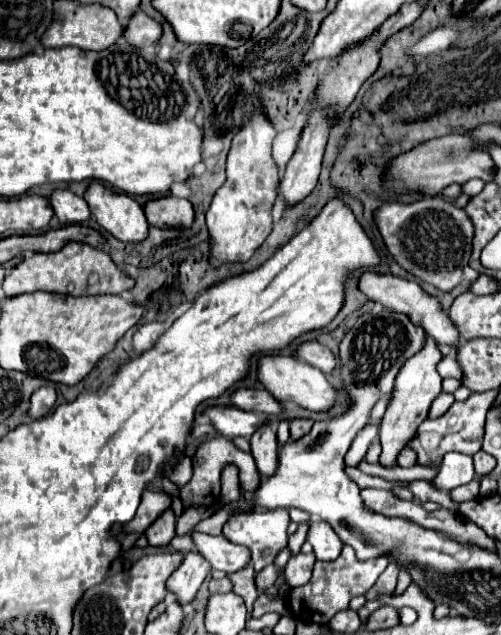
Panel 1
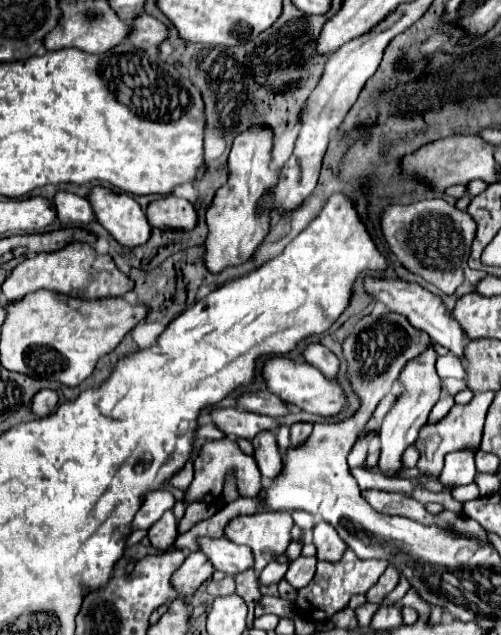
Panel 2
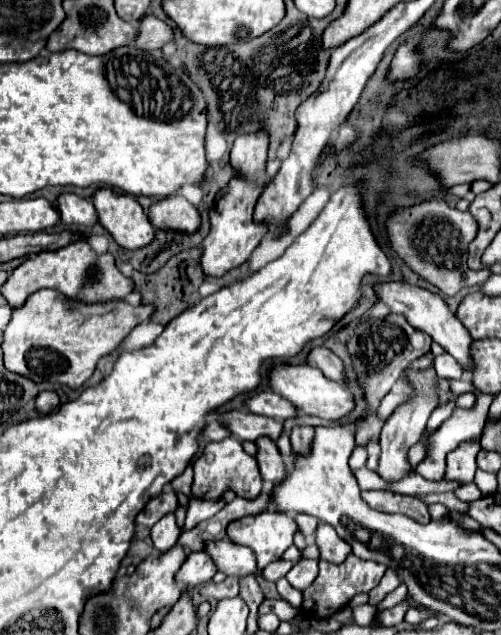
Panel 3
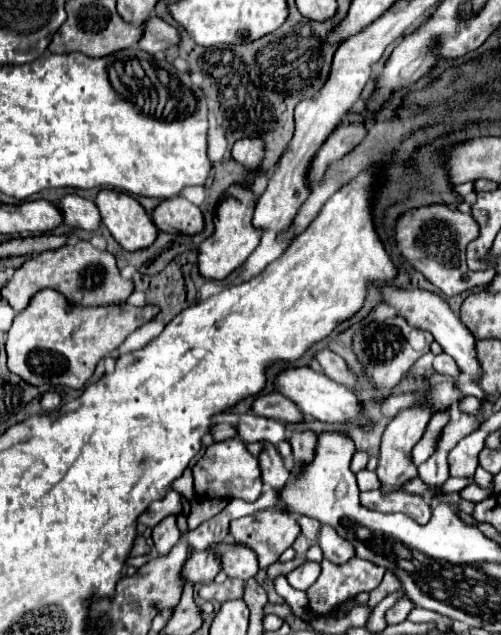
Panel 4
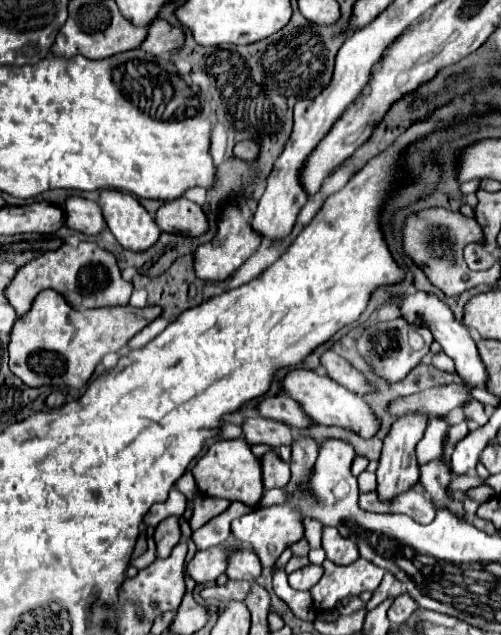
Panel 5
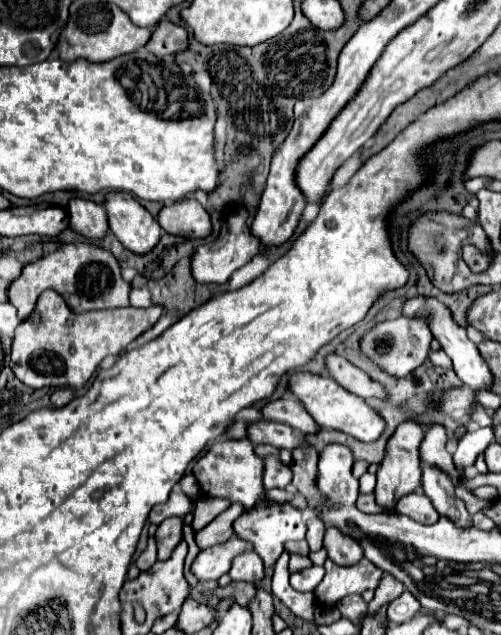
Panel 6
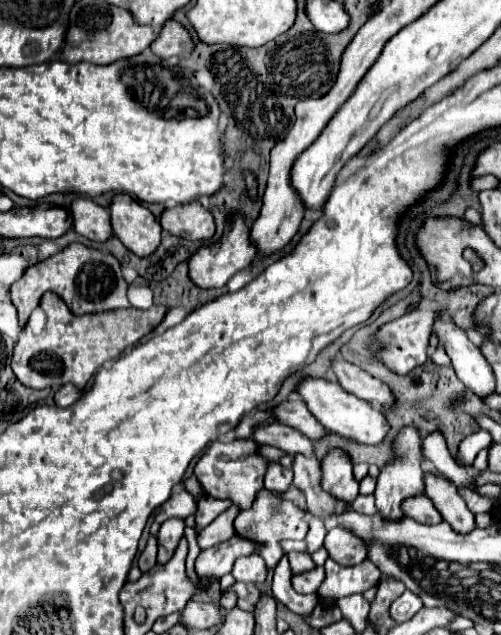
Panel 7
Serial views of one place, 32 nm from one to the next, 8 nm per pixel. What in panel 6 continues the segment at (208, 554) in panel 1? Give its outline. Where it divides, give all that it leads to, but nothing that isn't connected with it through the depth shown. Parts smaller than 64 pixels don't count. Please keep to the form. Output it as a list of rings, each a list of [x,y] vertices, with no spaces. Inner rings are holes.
[[[254,550],[246,552],[244,556],[236,556],[228,574],[232,576],[232,580],[258,584],[264,578],[264,562]]]

